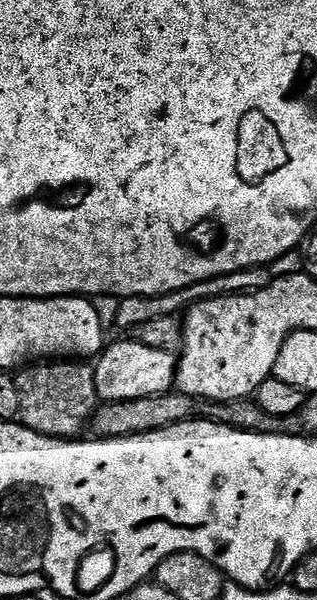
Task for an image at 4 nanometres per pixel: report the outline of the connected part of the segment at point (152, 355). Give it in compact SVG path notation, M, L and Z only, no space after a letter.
M133 338L107 343L94 364L98 399L102 402L135 400L149 396L161 396L175 387L178 360L172 353L154 350L151 346L138 343Z

